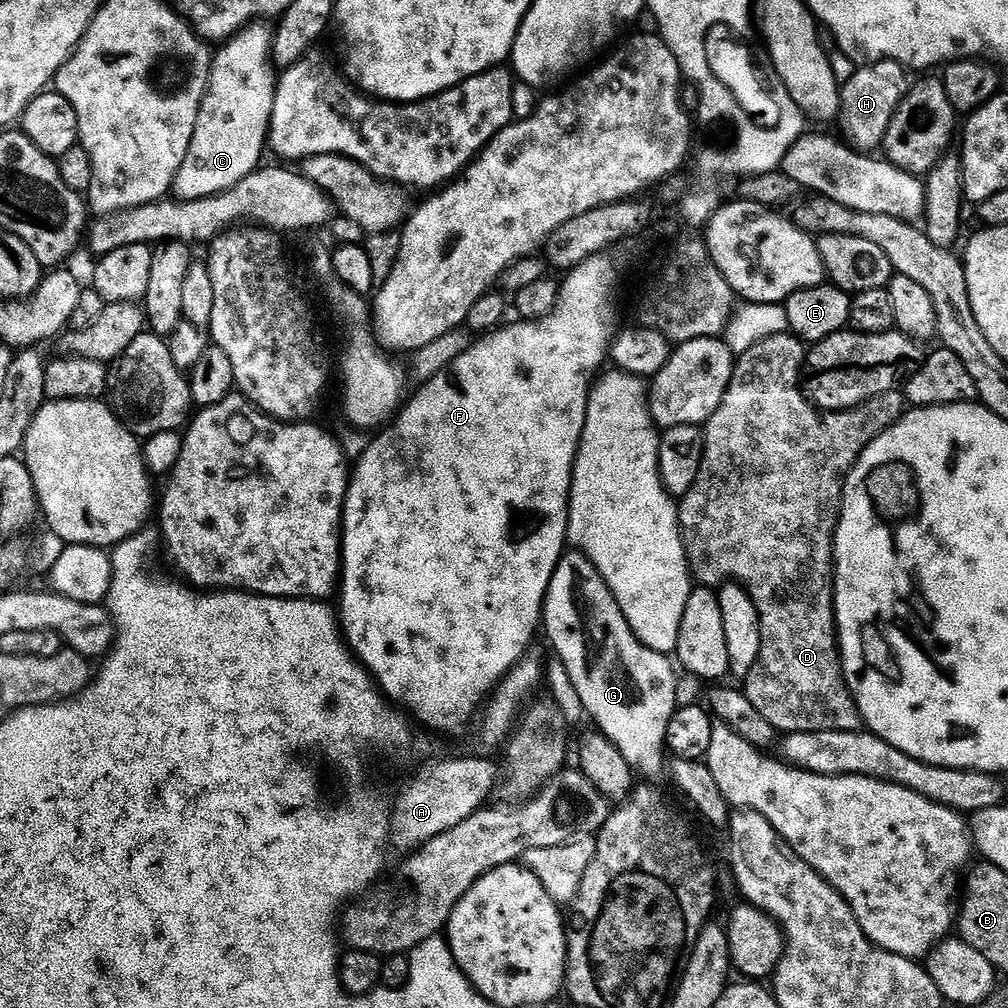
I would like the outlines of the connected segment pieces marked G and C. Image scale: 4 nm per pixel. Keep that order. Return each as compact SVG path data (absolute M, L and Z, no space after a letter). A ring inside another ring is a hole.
M570 550L560 557L544 595L541 621L543 633L558 654L585 712L592 716L593 725L618 746L639 775L656 778L652 776L664 772L669 722L680 702L677 669L665 653L650 650L633 634L613 591L583 552ZM574 573L583 578L584 594L598 611L596 660L590 660L586 636L577 619Z
M262 22L249 24L213 53L207 93L199 108L190 147L172 183L171 193L177 201L225 192L261 165L278 83L277 71L270 69L273 33L265 26Z

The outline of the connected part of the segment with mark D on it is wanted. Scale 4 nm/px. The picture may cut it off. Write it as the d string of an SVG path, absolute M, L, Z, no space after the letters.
M791 331L776 333L764 337L756 345L745 352L741 352L735 361L730 378L730 386L722 398L722 406L714 410L707 424L702 428L704 453L702 466L698 470L698 478L694 478L694 486L682 497L679 497L680 510L680 535L684 537L685 549L693 553L704 552L704 572L710 579L724 580L733 576L733 581L739 582L747 588L752 597L754 606L758 610L760 619L760 633L762 646L758 654L758 662L752 667L751 672L742 680L744 696L753 703L753 706L776 728L777 733L789 734L794 732L814 731L861 731L862 721L856 700L848 689L848 679L844 677L844 662L840 658L840 641L836 630L836 597L834 595L834 557L836 555L836 525L840 522L840 506L844 499L844 481L852 467L859 460L867 444L879 436L885 428L900 419L906 408L906 401L899 391L887 392L867 404L851 408L845 412L821 411L809 402L804 395L802 387L801 370L806 364L806 344L799 336Z

